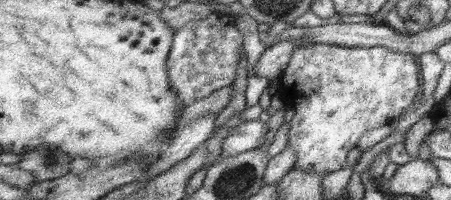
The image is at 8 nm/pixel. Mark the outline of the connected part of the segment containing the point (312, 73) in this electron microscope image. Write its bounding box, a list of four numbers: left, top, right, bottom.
[276,44,421,173]

